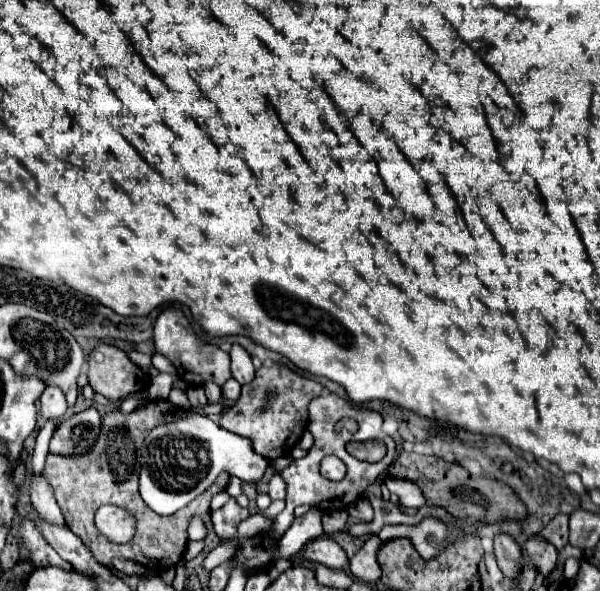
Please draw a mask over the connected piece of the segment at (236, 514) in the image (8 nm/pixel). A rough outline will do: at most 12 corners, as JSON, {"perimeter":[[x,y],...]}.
{"perimeter":[[231,497],[211,513],[215,533],[223,541],[237,537],[237,525],[249,511]]}

